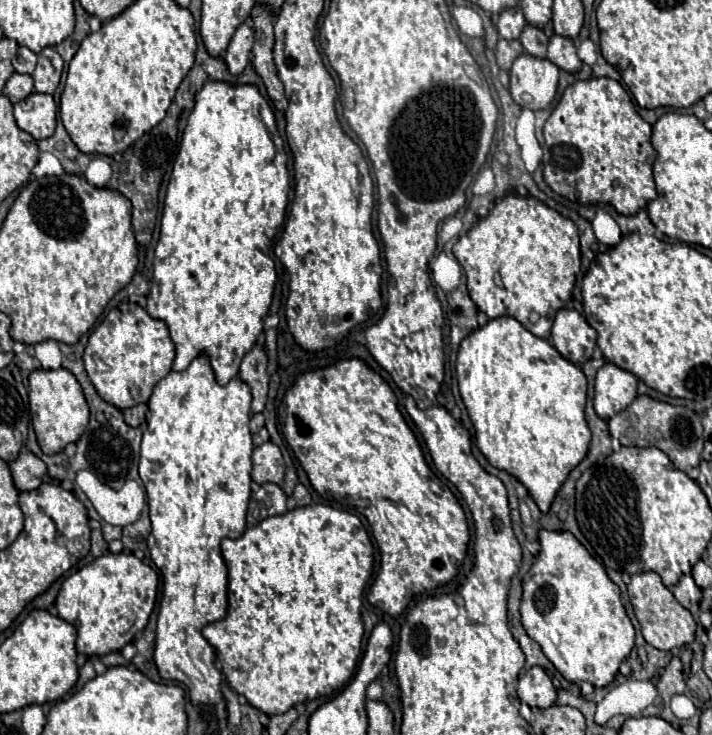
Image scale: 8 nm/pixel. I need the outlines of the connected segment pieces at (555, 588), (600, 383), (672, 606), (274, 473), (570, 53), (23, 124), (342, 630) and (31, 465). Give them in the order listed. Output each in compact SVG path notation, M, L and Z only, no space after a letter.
M540 528L538 542L540 552L534 558L526 576L522 578L524 596L520 604L520 614L524 630L534 642L542 646L548 660L560 670L566 680L586 680L598 688L608 686L618 674L618 666L634 648L634 626L620 602L620 588L608 578L604 566L576 540L572 532L552 532Z
M606 362L596 374L596 394L594 394L594 408L600 418L608 420L612 412L620 412L636 398L638 378L616 366Z
M652 570L634 574L630 584L628 584L628 596L634 606L634 614L640 622L642 636L648 644L652 644L658 650L674 650L680 648L682 644L694 642L694 632L696 632L696 620L692 614L674 598L674 594L662 584L660 576Z
M264 442L262 446L254 448L252 462L254 462L252 480L256 484L266 484L266 482L282 484L284 482L286 468L284 468L280 448L274 442Z
M554 34L548 42L548 60L552 60L558 68L566 72L578 72L582 62L576 54L576 46L570 38Z
M32 92L28 98L14 104L16 124L36 140L52 136L56 128L56 102L52 94Z
M310 504L310 506L294 508L286 514L262 520L254 528L248 528L236 540L230 540L230 538L222 540L222 558L228 566L228 612L226 612L226 618L204 626L202 636L216 650L216 658L220 662L222 674L226 676L228 684L240 696L244 696L248 700L248 704L252 704L254 708L262 710L268 716L284 714L288 708L292 708L300 702L332 694L334 690L342 688L344 682L348 682L356 670L356 662L359 662L361 656L362 632L364 632L360 610L362 604L360 604L360 596L356 596L356 588L348 588L348 592L344 592L344 588L340 588L340 584L332 584L332 588L328 588L328 572L340 572L340 564L336 564L336 560L332 560L332 556L360 556L360 564L364 564L364 572L372 572L372 568L374 568L374 548L362 522L354 514L342 509L332 508L332 506L326 506L326 504Z
M22 450L20 456L10 462L10 470L18 490L36 490L46 480L46 464L30 450Z

